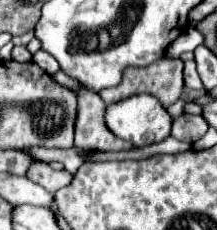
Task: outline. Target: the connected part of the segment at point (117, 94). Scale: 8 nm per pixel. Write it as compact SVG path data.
M163 57L155 65L135 69L129 67L123 71L119 85L103 89L103 101L115 103L131 95L149 93L161 101L163 107L175 103L183 89L183 61Z

